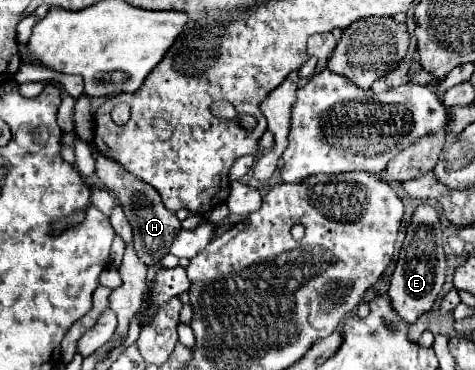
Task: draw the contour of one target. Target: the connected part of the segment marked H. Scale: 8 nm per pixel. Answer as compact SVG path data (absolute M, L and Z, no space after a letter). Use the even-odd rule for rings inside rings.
M100 156L96 160L96 176L116 196L118 204L122 206L122 210L124 210L130 226L132 226L132 232L134 232L134 250L136 250L138 258L148 268L160 266L160 260L168 254L172 240L180 232L180 220L176 218L176 214L170 212L162 204L160 194L158 194L158 190L154 190L154 186L150 186L144 180L132 176L128 170L118 166L118 162L114 162L112 158Z

